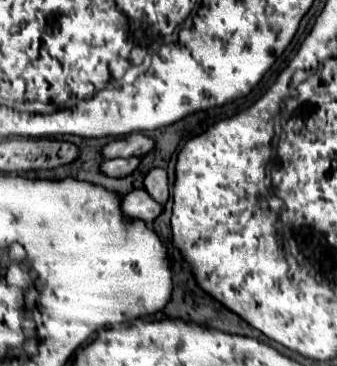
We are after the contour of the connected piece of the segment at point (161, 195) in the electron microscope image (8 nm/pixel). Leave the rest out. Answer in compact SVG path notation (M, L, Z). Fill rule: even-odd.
M154 168L146 174L144 178L144 190L148 192L148 196L152 196L152 200L156 200L158 204L166 204L168 200L168 174L162 168Z

